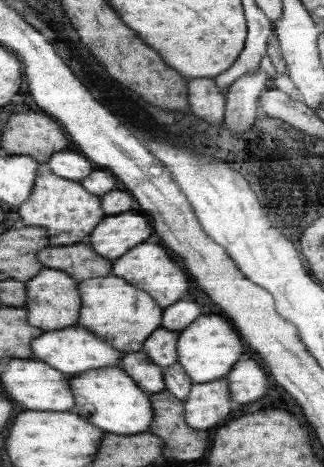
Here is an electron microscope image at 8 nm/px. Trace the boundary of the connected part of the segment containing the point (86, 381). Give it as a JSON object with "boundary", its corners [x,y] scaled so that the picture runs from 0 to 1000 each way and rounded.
{"boundary":[[[367,784],[287,790],[244,801],[244,807],[219,812],[219,824],[231,824],[231,850],[244,850],[244,876],[225,876],[250,893],[281,893],[293,910],[312,919],[330,919],[343,927],[414,934],[435,925],[454,925],[466,916],[478,891],[469,874],[463,844]]]}

